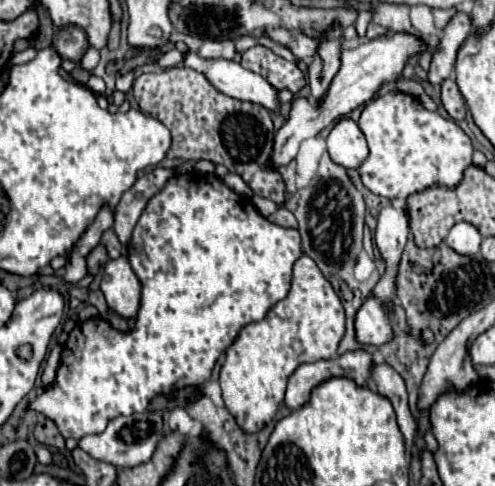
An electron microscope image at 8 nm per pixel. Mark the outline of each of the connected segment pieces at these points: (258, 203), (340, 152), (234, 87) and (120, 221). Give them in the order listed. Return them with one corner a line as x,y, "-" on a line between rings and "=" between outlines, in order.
259,195
253,197
253,205
257,207
257,211
259,211
263,217
269,217
269,215
277,209
277,205
275,205
273,201
269,201
269,199
265,199
265,197
259,197
=
347,117
331,129
327,137
327,151
329,157
345,169
359,169
369,157
367,141
363,139
359,125
=
187,53
185,67
201,71
203,75
207,75
207,79
211,79
211,83
221,93
233,99
257,103
265,107
269,113
279,113
281,109
279,91
261,75
243,69
237,61
229,61
229,59
207,61
201,59
197,53
=
155,167
153,171
139,177
135,187
131,187
131,191
123,195
123,199
119,201
119,207
115,209
115,225
113,225
121,245
129,243
139,215
143,213
147,203
165,187
171,175
173,173
163,167

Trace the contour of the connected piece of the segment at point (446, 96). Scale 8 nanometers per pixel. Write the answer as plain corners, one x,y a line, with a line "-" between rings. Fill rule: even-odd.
445,79
441,83
441,101
447,107
447,113
451,119
455,119
455,121
465,119
465,99
455,81

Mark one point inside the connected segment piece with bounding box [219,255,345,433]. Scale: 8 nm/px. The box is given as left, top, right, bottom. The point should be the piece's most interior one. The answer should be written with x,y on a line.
307,325

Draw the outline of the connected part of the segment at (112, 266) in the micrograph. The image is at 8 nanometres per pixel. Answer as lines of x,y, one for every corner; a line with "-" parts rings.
125,257
107,261
101,279
101,291
113,313
133,319
141,303
141,283

